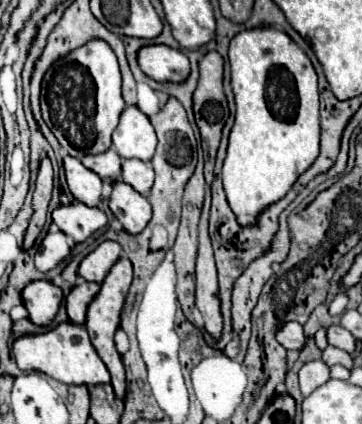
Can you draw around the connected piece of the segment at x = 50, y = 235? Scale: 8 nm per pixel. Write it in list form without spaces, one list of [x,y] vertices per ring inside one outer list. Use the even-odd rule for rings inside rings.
[[[48,231],[40,243],[40,249],[34,257],[34,263],[40,271],[46,273],[52,267],[56,267],[68,253],[70,253],[70,245],[68,245],[66,235],[62,231]]]

